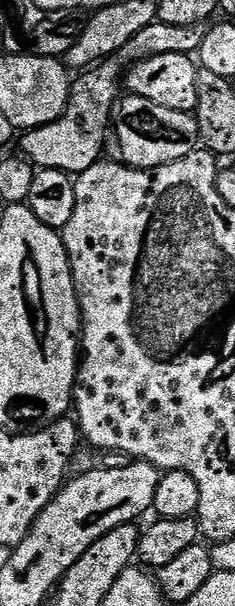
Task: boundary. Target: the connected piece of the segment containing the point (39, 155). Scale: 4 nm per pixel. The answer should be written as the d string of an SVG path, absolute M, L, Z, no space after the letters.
M156 21L142 32L137 32L125 48L121 48L113 58L108 58L94 68L80 73L71 83L71 95L67 100L65 112L57 120L45 124L36 130L26 131L18 139L22 157L39 170L60 170L62 174L78 176L94 162L104 157L103 141L109 138L109 127L113 122L113 111L120 97L121 79L125 68L145 58L162 54L194 55L201 40L206 36L208 27L186 26L185 24L165 24Z

